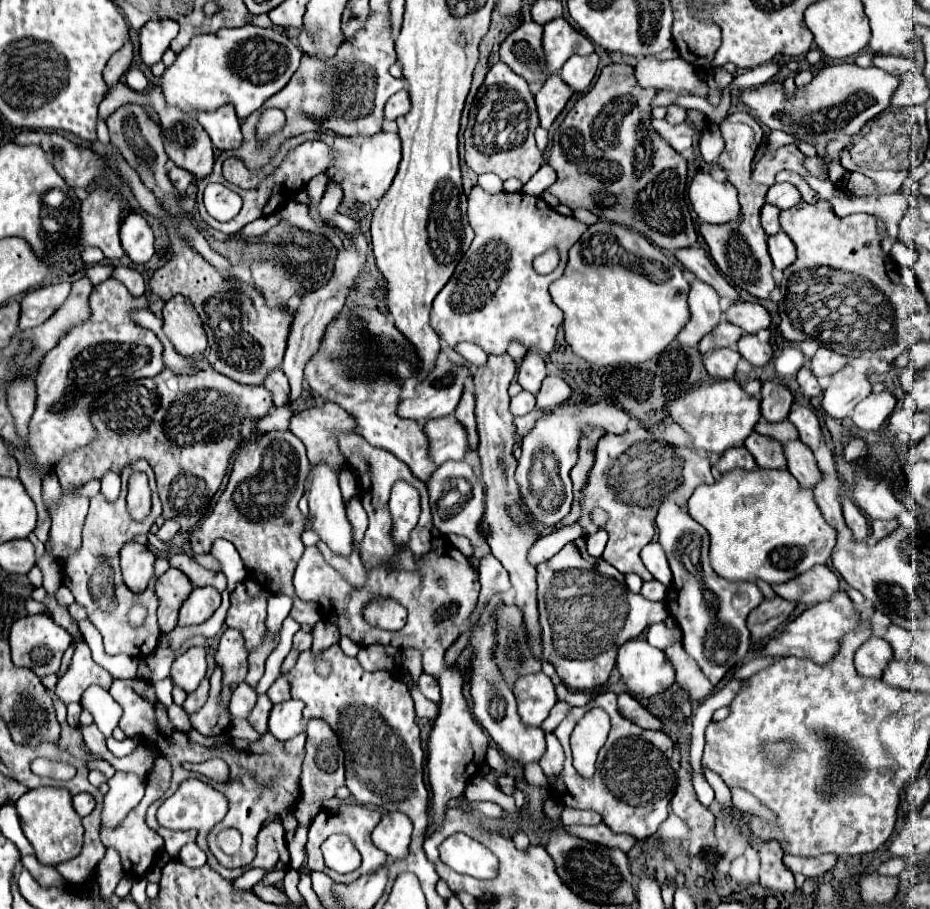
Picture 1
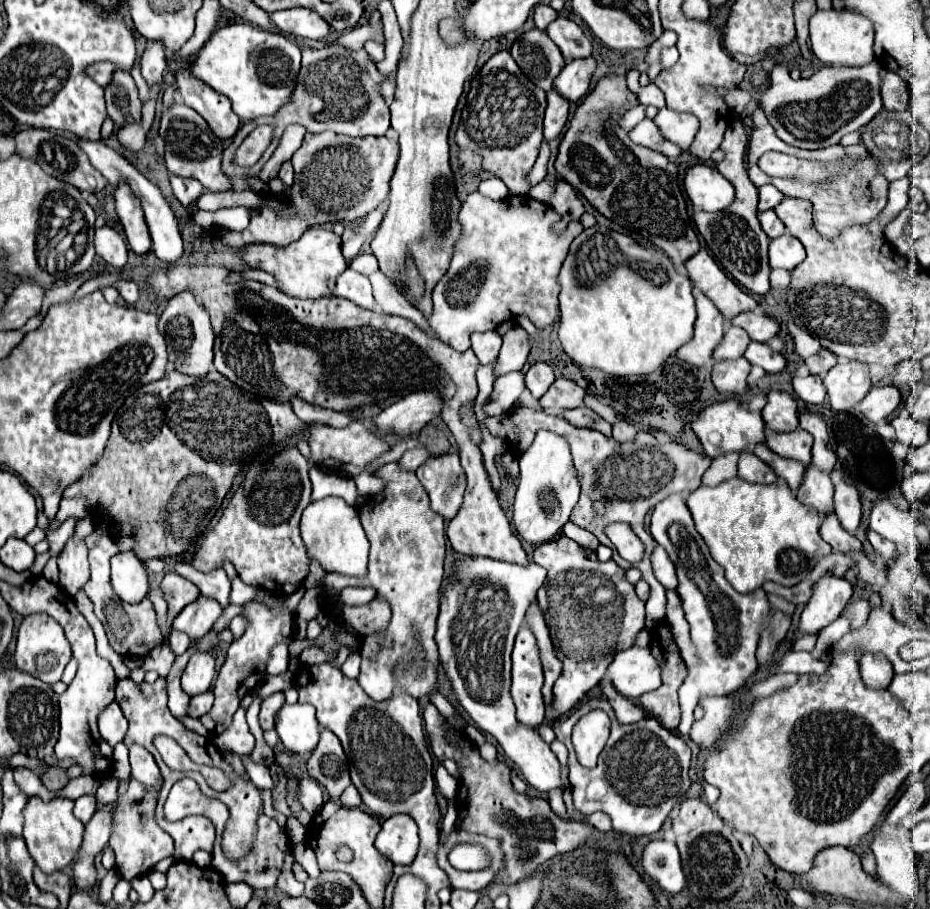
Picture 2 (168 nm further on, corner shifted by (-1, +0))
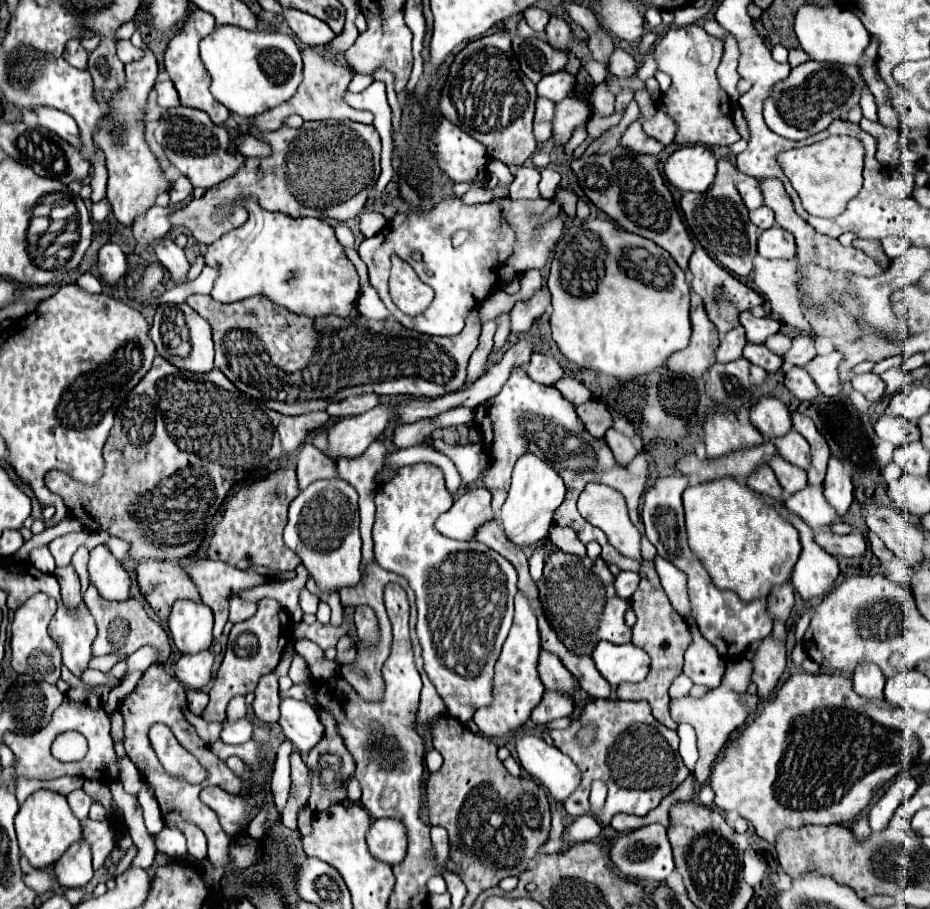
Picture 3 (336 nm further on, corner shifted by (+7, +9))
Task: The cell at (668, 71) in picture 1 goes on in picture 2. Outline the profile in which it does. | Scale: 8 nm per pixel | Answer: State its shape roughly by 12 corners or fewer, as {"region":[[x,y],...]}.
{"region":[[822,67],[724,91],[734,113],[762,103],[784,143],[836,145],[882,109],[878,71]]}

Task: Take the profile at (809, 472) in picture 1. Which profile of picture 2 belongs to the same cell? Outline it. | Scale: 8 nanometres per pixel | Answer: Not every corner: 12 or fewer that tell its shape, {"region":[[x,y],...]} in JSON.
{"region":[[808,465],[796,493],[802,505],[826,517],[834,511],[830,475]]}

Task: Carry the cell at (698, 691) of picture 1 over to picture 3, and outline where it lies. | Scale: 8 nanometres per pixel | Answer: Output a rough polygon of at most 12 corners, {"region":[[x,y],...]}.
{"region":[[728,662],[704,698],[672,700],[670,714],[698,736],[694,776],[708,780],[746,718],[752,666]]}

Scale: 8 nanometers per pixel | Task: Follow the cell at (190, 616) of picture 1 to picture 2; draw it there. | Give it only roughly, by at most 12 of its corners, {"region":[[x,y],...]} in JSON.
{"region":[[198,597],[174,619],[174,629],[200,639],[214,627],[222,607]]}

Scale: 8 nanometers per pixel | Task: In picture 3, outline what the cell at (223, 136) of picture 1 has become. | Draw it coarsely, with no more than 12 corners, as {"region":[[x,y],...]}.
{"region":[[196,10],[170,40],[164,66],[180,102],[224,124],[198,44],[214,18]]}

